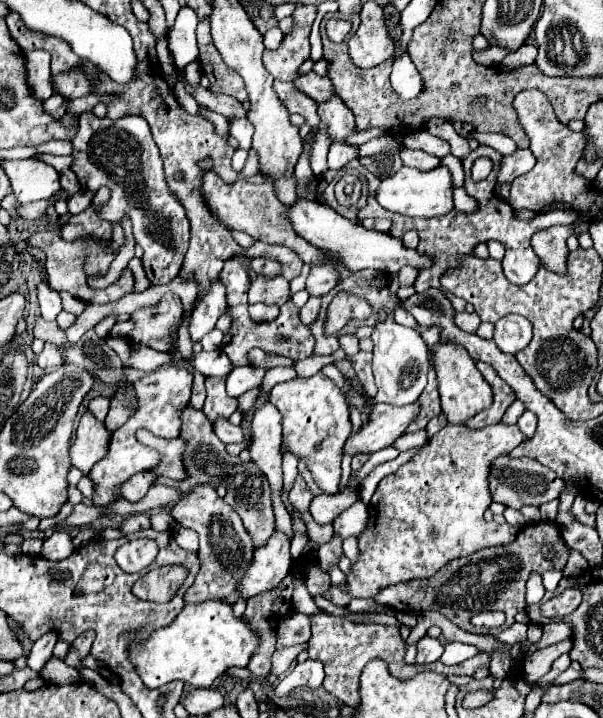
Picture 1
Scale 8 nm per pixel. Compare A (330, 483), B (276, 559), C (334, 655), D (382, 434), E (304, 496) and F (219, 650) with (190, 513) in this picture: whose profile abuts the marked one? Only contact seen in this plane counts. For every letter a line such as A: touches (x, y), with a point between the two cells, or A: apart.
A: apart
B: touches (245, 573)
C: apart
D: apart
E: apart
F: touches (209, 599)

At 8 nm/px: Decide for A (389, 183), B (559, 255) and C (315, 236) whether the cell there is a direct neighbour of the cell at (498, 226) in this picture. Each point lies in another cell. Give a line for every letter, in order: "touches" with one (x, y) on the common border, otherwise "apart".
A: touches (378, 200)
B: touches (540, 230)
C: touches (424, 256)

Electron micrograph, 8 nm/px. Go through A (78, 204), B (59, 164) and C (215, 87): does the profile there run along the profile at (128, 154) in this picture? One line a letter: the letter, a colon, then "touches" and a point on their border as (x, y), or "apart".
A: touches (88, 190)
B: touches (73, 161)
C: apart

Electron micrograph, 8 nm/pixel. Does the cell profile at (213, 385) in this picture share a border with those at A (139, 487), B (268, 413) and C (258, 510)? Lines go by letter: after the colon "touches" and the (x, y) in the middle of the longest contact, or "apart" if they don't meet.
A: apart
B: apart
C: touches (206, 416)

